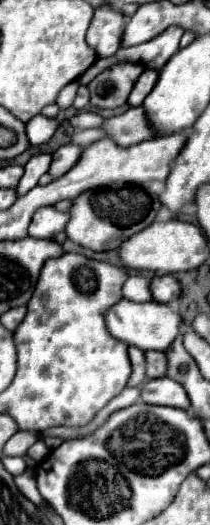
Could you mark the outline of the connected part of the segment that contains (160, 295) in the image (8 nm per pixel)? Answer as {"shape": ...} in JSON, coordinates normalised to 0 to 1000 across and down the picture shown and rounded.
{"shape":[[[776,524],[776,528],[729,528],[719,535],[719,554],[729,570],[757,577],[805,577],[852,570],[862,562],[862,539],[824,524]]]}

